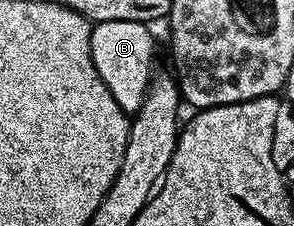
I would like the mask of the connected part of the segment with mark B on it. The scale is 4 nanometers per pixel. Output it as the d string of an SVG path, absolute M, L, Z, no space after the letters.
M104 21L93 24L90 28L90 56L94 62L94 68L98 76L108 85L108 93L116 97L116 105L127 113L133 113L140 109L140 105L146 96L146 90L150 84L154 63L154 39L150 36L151 28L144 23L136 21Z

